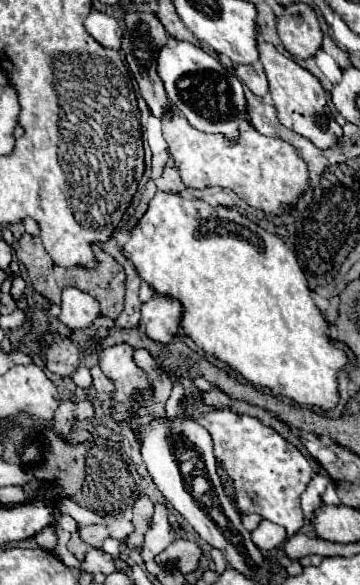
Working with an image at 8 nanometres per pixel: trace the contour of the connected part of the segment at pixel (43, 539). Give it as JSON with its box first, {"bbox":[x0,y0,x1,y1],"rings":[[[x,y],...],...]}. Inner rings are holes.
{"bbox":[35,527,57,551],"rings":[[[47,527],[45,531],[41,531],[39,535],[35,535],[35,541],[47,549],[47,551],[53,551],[55,543],[57,543],[57,537],[55,537],[55,527]]]}

